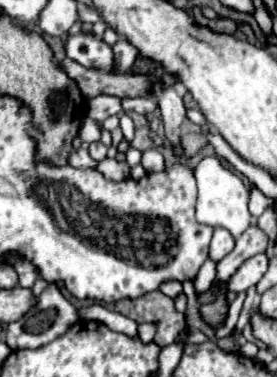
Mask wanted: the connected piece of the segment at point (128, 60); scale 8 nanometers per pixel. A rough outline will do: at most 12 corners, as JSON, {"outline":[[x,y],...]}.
{"outline":[[126,38],[112,46],[120,56],[120,72],[128,72],[138,56],[136,46]]}

